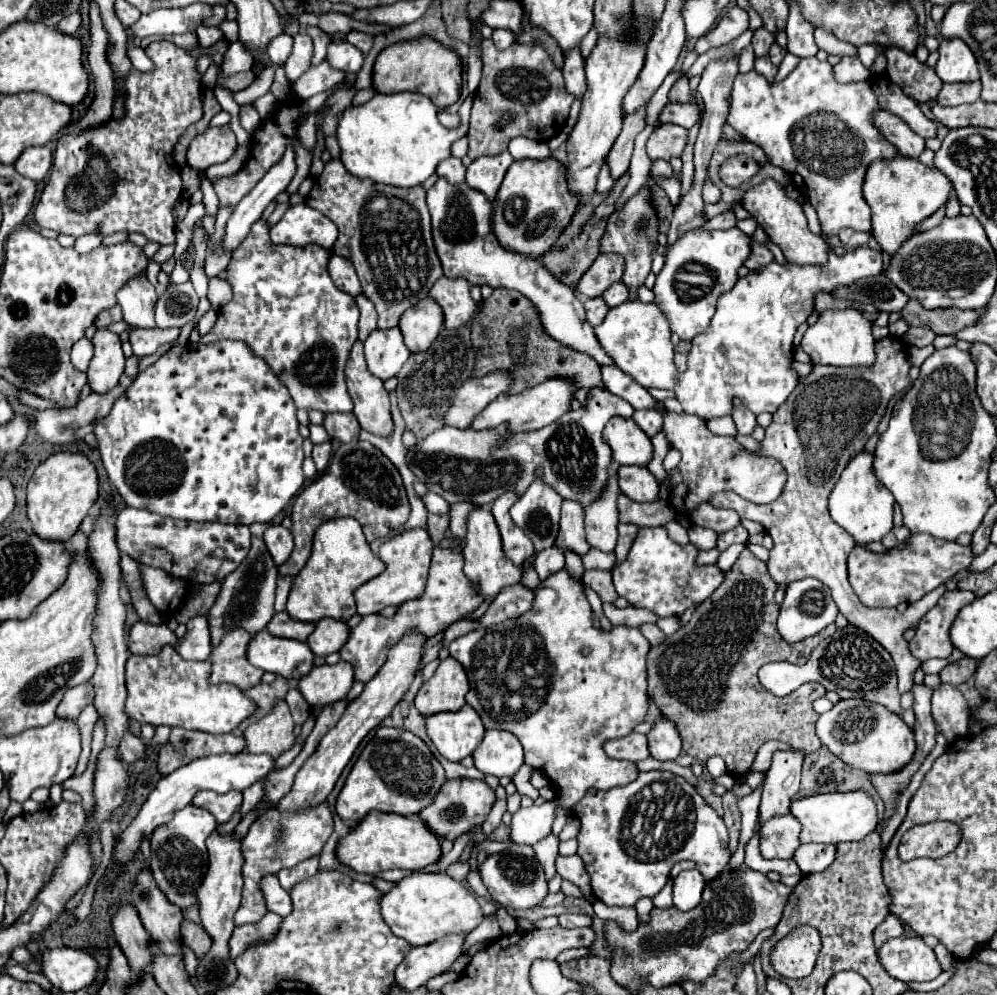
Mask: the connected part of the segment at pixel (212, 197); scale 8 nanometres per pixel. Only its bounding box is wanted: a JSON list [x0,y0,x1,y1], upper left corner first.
[200,178,218,214]

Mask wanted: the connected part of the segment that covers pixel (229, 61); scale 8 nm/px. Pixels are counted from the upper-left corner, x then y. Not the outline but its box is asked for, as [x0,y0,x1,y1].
[220,42,254,77]

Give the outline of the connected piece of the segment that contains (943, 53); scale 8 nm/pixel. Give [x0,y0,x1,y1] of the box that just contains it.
[936,38,980,82]

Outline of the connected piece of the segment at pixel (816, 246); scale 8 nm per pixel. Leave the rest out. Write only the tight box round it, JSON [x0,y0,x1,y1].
[740,178,828,266]

